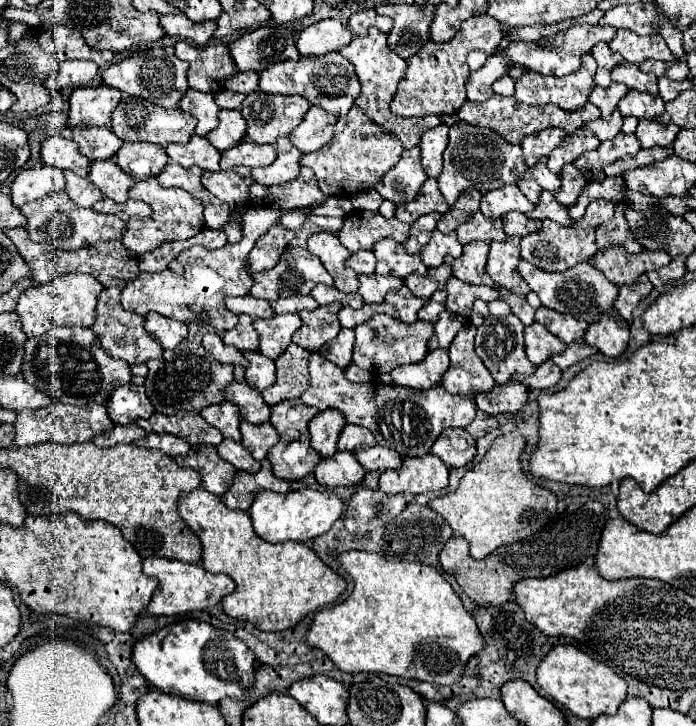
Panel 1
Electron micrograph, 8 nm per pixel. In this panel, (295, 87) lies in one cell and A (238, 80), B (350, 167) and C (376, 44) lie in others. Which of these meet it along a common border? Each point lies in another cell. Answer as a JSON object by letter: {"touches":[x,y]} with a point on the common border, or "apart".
{"A":{"touches":[258,80]},"B":{"touches":[347,113]},"C":{"touches":[355,72]}}

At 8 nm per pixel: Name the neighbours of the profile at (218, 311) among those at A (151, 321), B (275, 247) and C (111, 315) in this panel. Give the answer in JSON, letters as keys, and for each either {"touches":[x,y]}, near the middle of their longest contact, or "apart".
{"A":{"touches":[166,317]},"B":{"touches":[254,246]},"C":{"touches":[127,309]}}

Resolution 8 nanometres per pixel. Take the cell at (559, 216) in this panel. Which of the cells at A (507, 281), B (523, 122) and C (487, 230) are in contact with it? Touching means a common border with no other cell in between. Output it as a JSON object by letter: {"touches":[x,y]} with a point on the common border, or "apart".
{"A":"apart","B":"apart","C":"apart"}

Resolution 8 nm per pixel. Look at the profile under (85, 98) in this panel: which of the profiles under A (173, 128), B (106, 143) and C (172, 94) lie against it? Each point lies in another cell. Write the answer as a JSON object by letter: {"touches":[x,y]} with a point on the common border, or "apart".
{"A":{"touches":[114,109]},"B":{"touches":[90,125]},"C":{"touches":[113,87]}}

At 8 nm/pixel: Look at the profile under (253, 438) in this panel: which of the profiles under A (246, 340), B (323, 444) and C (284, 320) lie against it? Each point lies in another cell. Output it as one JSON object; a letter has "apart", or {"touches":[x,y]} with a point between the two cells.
{"A":"apart","B":"apart","C":"apart"}

